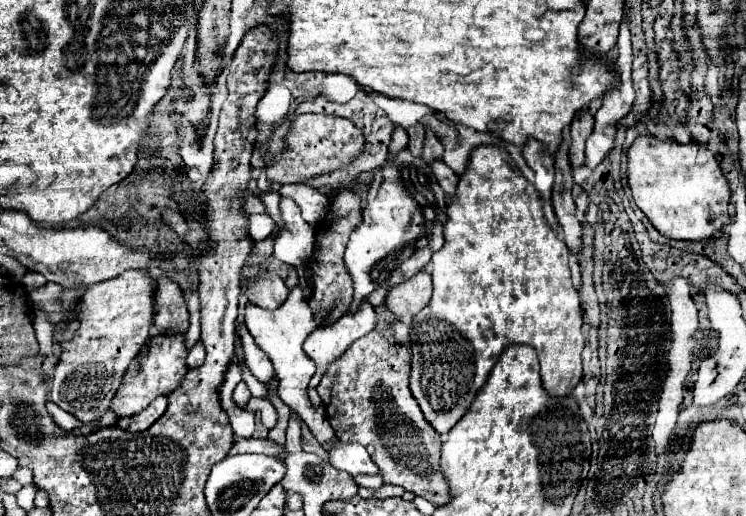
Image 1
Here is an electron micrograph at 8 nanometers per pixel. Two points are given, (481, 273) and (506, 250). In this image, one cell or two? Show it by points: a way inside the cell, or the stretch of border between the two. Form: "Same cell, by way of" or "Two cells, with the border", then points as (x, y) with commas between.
Same cell, by way of (497, 261)

